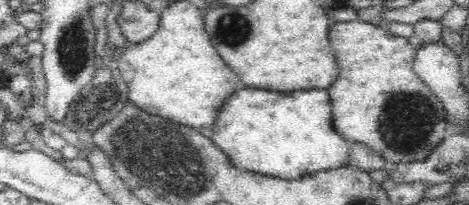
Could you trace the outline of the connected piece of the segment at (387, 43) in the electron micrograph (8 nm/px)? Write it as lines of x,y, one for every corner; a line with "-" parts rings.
361,20
332,22
328,39
340,67
337,80
328,90
334,129
349,143
367,145
388,165
426,160
447,136
449,126
442,102
414,71
416,49
407,39
394,36
384,26

